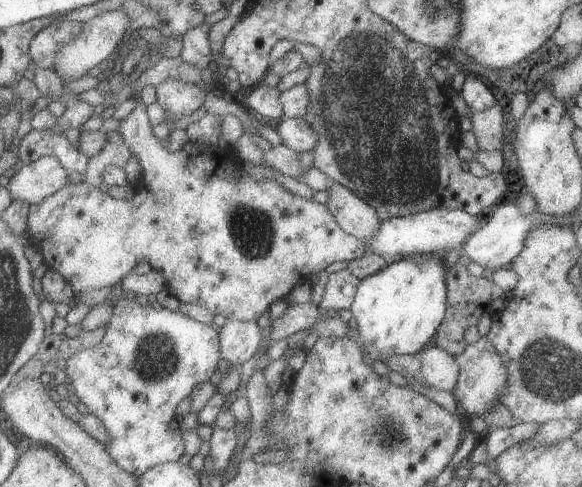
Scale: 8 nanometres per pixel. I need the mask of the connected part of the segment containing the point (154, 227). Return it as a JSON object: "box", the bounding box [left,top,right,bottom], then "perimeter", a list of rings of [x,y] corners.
{"box":[28,102,368,321],"perimeter":[[[136,102],[135,108],[124,119],[119,121],[118,132],[122,134],[124,142],[131,154],[136,155],[139,164],[143,168],[142,178],[145,184],[140,184],[138,194],[135,194],[131,200],[115,200],[107,192],[102,192],[100,188],[92,186],[86,181],[86,178],[77,184],[68,183],[62,190],[58,190],[52,197],[46,198],[42,204],[34,204],[28,216],[28,234],[30,240],[40,240],[41,255],[45,262],[50,264],[50,268],[58,270],[64,279],[72,286],[74,297],[80,294],[86,294],[90,290],[106,288],[106,286],[115,286],[118,282],[124,281],[128,277],[130,270],[136,269],[140,262],[147,261],[156,270],[162,270],[171,295],[175,295],[180,302],[190,302],[199,306],[204,306],[212,310],[216,315],[220,314],[228,320],[250,321],[258,320],[262,314],[268,312],[270,304],[275,300],[285,300],[292,290],[300,283],[310,281],[310,276],[318,274],[321,270],[328,268],[330,264],[336,261],[350,261],[356,258],[362,258],[368,253],[368,243],[362,238],[351,236],[344,231],[342,226],[336,221],[335,215],[328,210],[326,203],[318,204],[313,199],[302,198],[294,192],[280,186],[280,182],[274,182],[270,178],[250,178],[250,174],[244,168],[244,160],[239,156],[238,150],[234,148],[222,148],[222,146],[211,146],[202,142],[188,141],[183,149],[174,152],[170,148],[162,146],[160,138],[152,132],[152,124],[148,120],[148,106],[144,102]]]}

